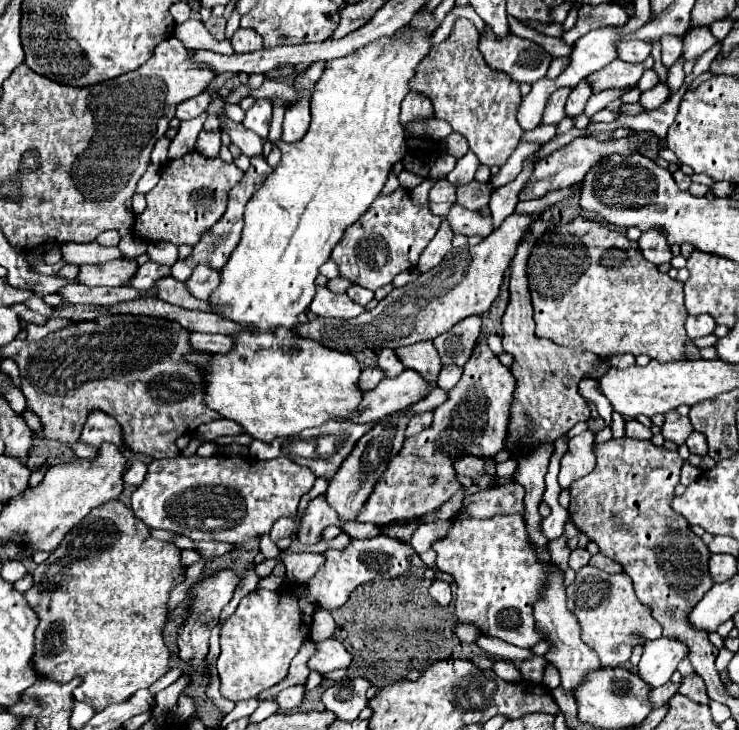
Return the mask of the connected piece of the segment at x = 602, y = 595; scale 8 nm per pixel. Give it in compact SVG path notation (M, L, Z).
M583 566L575 580L567 586L569 610L577 616L583 632L583 642L591 646L601 660L601 666L619 666L629 660L631 650L637 644L645 644L649 640L657 640L661 636L659 622L643 608L639 598L635 596L631 578L621 574L609 574L597 570L593 566Z

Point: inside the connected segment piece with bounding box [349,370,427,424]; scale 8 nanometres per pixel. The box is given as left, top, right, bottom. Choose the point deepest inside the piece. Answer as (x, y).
(389, 396)

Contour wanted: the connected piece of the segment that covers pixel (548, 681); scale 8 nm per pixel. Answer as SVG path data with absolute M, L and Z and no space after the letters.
M547 664L545 666L545 676L543 676L543 684L547 688L557 688L559 686L559 670L553 666L553 664Z

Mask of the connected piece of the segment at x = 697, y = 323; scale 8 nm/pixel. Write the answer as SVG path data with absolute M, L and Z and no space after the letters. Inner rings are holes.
M707 314L689 316L687 322L685 322L685 330L687 330L687 336L689 336L691 340L693 340L693 338L701 338L701 336L713 334L715 322L713 322L713 318L707 316Z

